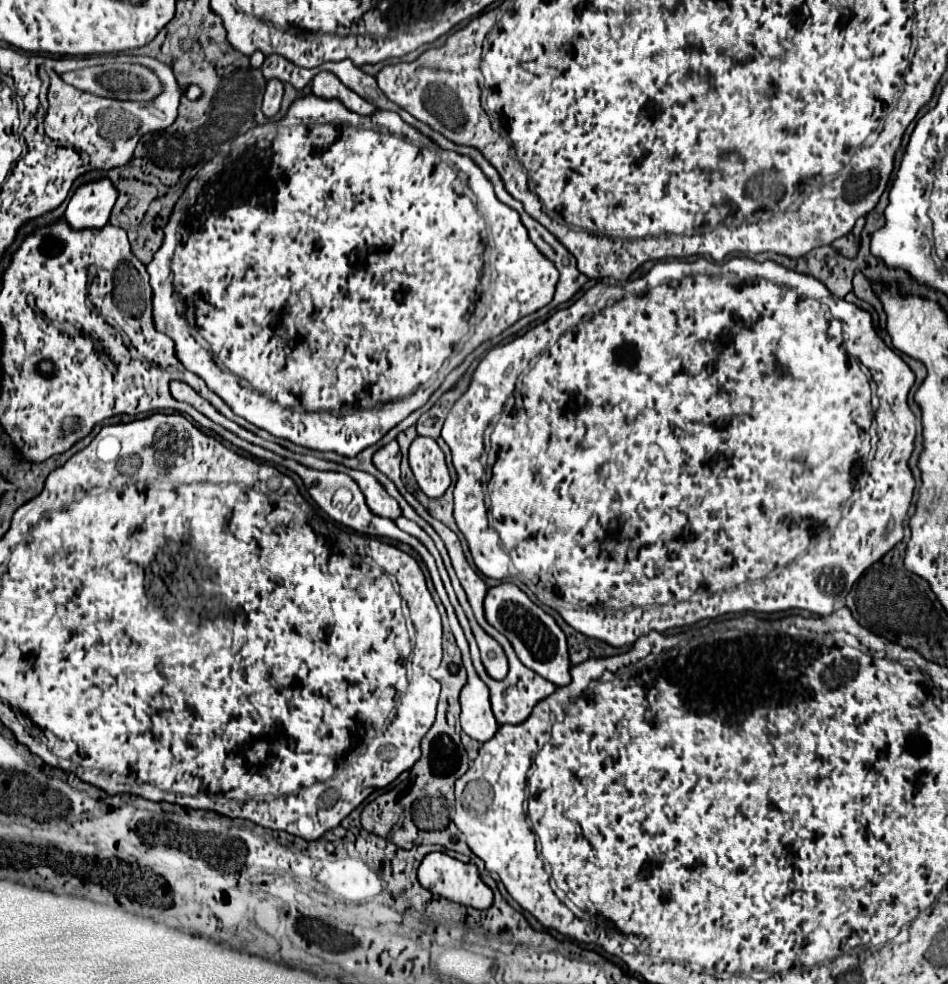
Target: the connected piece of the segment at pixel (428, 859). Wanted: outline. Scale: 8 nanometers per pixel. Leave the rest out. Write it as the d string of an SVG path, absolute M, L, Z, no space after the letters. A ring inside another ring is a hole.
M431 852L423 858L421 866L419 866L419 882L423 888L451 900L463 906L471 906L477 910L487 910L493 904L493 892L491 888L481 880L479 870L475 864L465 864L457 858L451 858L443 852Z

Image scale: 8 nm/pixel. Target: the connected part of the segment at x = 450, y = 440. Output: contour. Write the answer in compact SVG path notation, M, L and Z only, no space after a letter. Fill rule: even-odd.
M739 256L727 262L711 262L705 258L697 258L695 262L661 262L639 280L625 284L595 284L569 308L555 312L525 336L505 346L495 346L479 362L469 390L455 402L443 426L443 440L451 448L453 466L457 470L455 520L469 544L475 566L485 576L497 580L509 576L519 578L539 602L557 610L571 628L611 646L631 646L653 630L665 632L669 628L695 624L703 618L745 610L773 614L799 608L827 616L845 600L855 580L903 538L903 520L915 488L909 470L909 458L915 450L917 436L915 415L908 404L913 382L915 374L911 368L895 350L887 348L873 330L871 314L831 296L827 286L809 274L793 272L777 262L759 264ZM859 364L871 372L879 398L879 408L875 410L879 442L867 482L861 490L856 488L855 468L871 450L869 428L873 408L871 388ZM497 414L501 414L501 420L495 430L495 462L491 480L487 482L491 508L487 508L485 494L481 494L483 434L489 420Z

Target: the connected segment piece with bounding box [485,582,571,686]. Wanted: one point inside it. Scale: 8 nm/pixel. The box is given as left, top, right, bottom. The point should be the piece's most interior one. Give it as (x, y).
(540, 644)

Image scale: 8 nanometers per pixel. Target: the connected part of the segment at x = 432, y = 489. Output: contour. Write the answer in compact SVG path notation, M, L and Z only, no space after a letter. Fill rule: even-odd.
M417 436L409 448L409 464L419 488L429 498L439 498L451 484L445 456L433 438Z

